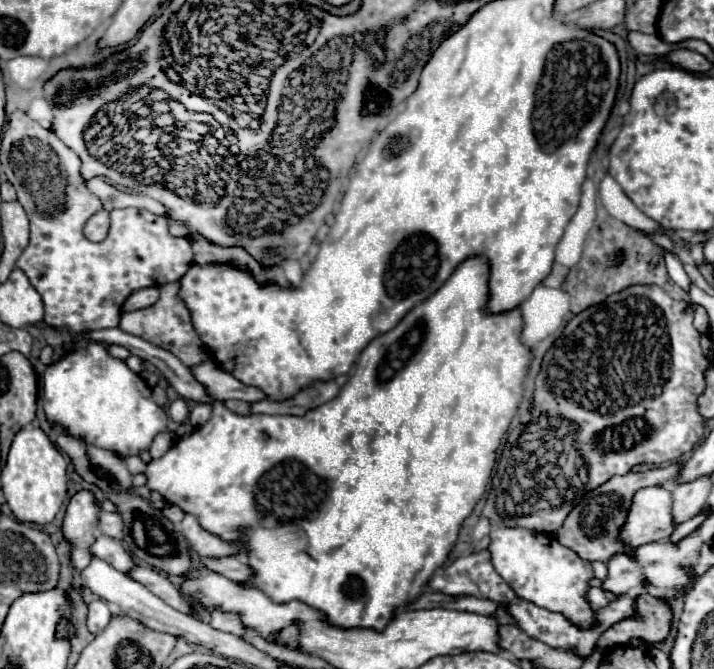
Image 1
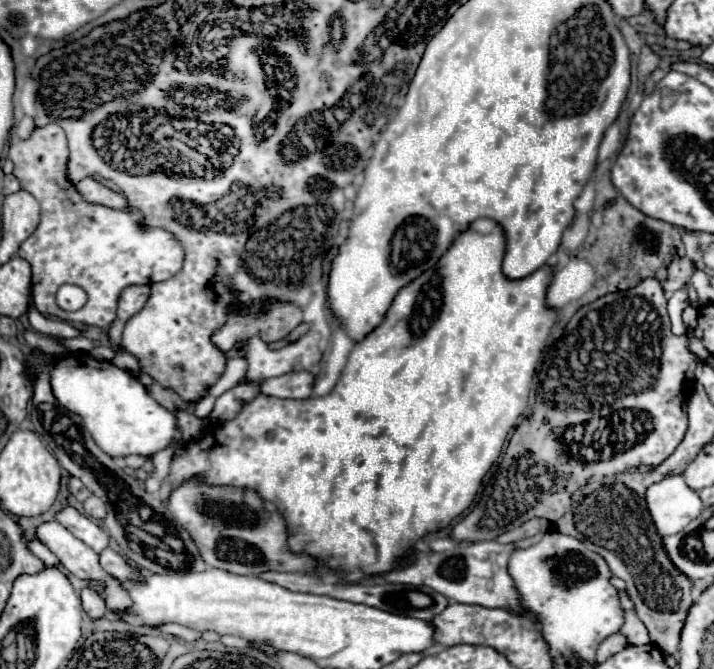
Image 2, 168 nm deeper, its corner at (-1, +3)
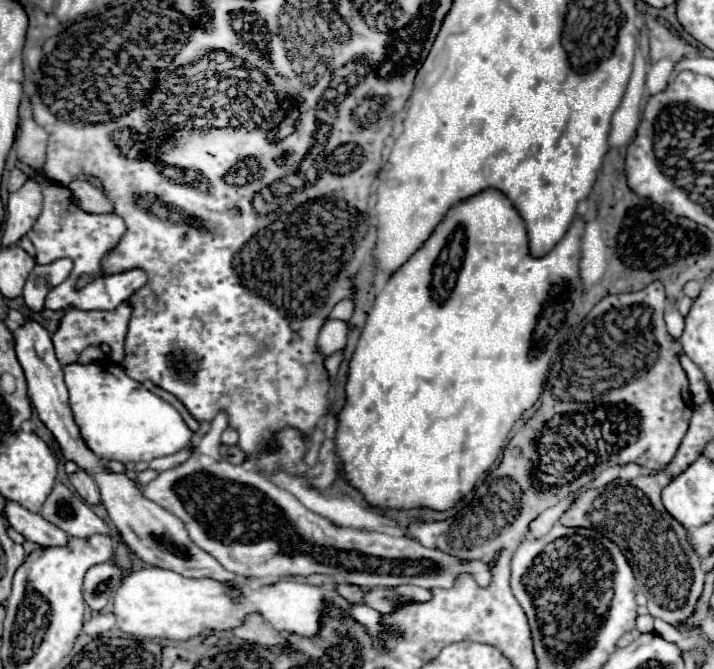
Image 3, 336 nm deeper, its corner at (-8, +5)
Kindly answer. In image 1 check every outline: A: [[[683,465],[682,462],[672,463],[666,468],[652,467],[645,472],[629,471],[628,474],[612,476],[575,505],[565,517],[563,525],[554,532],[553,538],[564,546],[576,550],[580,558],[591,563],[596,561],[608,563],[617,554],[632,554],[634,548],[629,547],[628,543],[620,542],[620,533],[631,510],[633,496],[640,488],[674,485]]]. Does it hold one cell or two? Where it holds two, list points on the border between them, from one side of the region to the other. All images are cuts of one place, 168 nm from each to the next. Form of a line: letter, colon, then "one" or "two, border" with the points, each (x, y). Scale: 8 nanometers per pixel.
A: one

